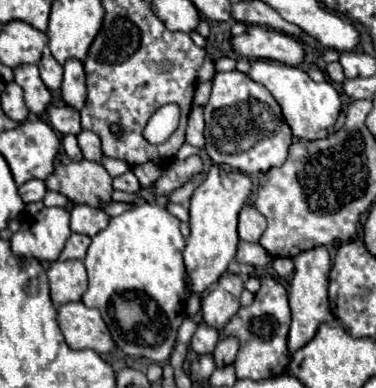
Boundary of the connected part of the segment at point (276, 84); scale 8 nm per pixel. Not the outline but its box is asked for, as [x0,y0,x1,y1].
[249,60,341,140]

